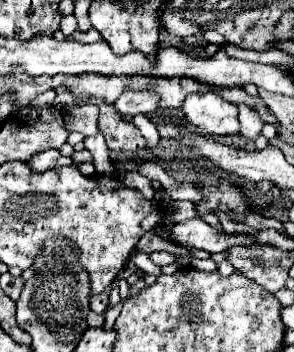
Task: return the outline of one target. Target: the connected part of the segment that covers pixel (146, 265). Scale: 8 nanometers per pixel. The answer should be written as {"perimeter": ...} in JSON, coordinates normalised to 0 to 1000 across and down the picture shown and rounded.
{"perimeter":[[[456,710],[456,716],[442,722],[442,739],[449,739],[463,756],[476,756],[497,778],[517,778],[517,784],[544,784],[544,778],[551,778],[551,761],[544,761],[537,750],[524,750],[524,744],[503,733],[503,722],[490,722],[490,716],[476,716],[476,710]]]}

